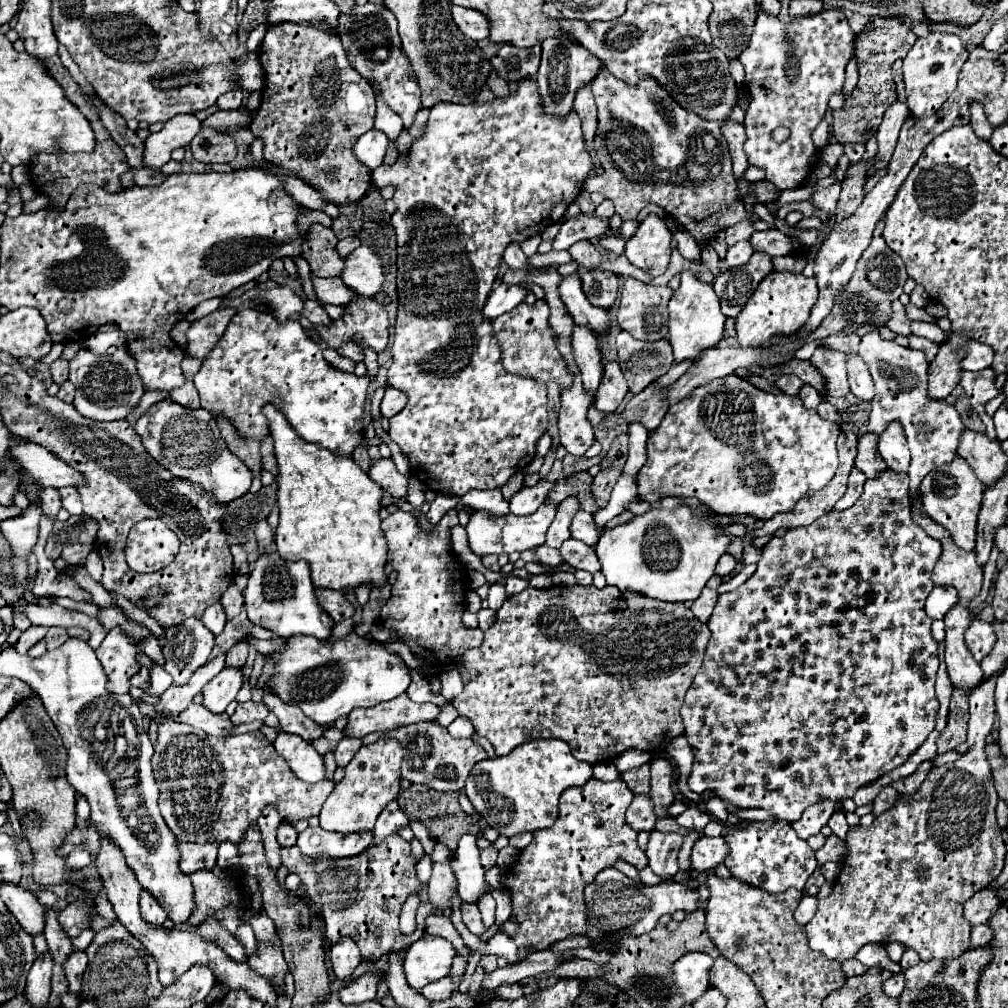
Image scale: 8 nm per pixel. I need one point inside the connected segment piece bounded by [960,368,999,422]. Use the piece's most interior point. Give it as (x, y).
(980, 387)

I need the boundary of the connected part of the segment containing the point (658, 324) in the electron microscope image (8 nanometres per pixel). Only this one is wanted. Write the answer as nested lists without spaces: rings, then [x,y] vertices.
[[[626,278],[622,286],[620,306],[616,312],[616,320],[620,328],[628,330],[636,340],[662,340],[668,334],[668,310],[666,304],[672,296],[672,290],[668,286],[648,286],[640,280]]]

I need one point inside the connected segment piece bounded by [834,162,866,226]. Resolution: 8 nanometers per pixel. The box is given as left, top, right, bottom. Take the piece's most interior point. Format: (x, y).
(852, 194)

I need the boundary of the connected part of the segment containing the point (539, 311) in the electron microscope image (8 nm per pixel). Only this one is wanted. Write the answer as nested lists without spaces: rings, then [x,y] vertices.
[[[536,300],[534,304],[522,302],[514,310],[498,316],[492,322],[492,330],[502,350],[502,366],[506,372],[522,378],[534,378],[544,386],[556,382],[560,390],[564,390],[566,386],[570,386],[570,382],[574,382],[574,374],[570,372],[566,360],[558,350],[558,340],[548,322],[548,316],[550,316],[550,308],[546,300]]]

